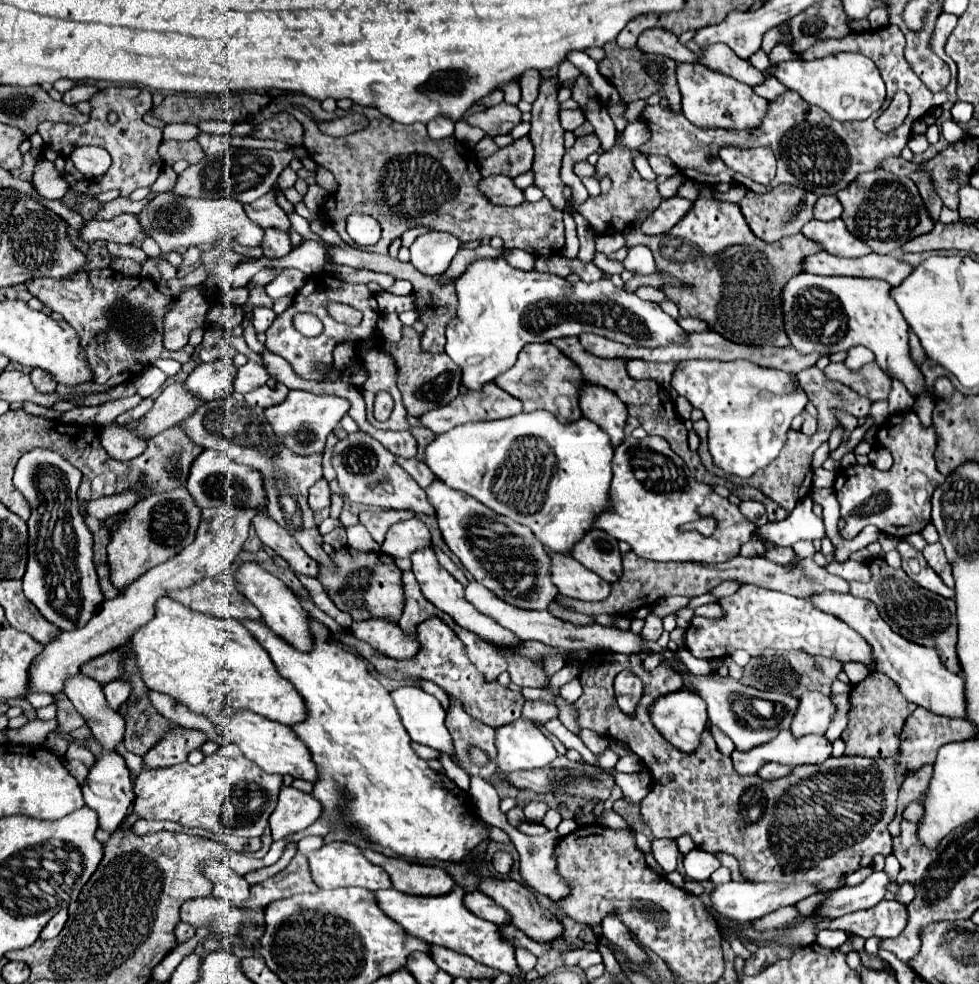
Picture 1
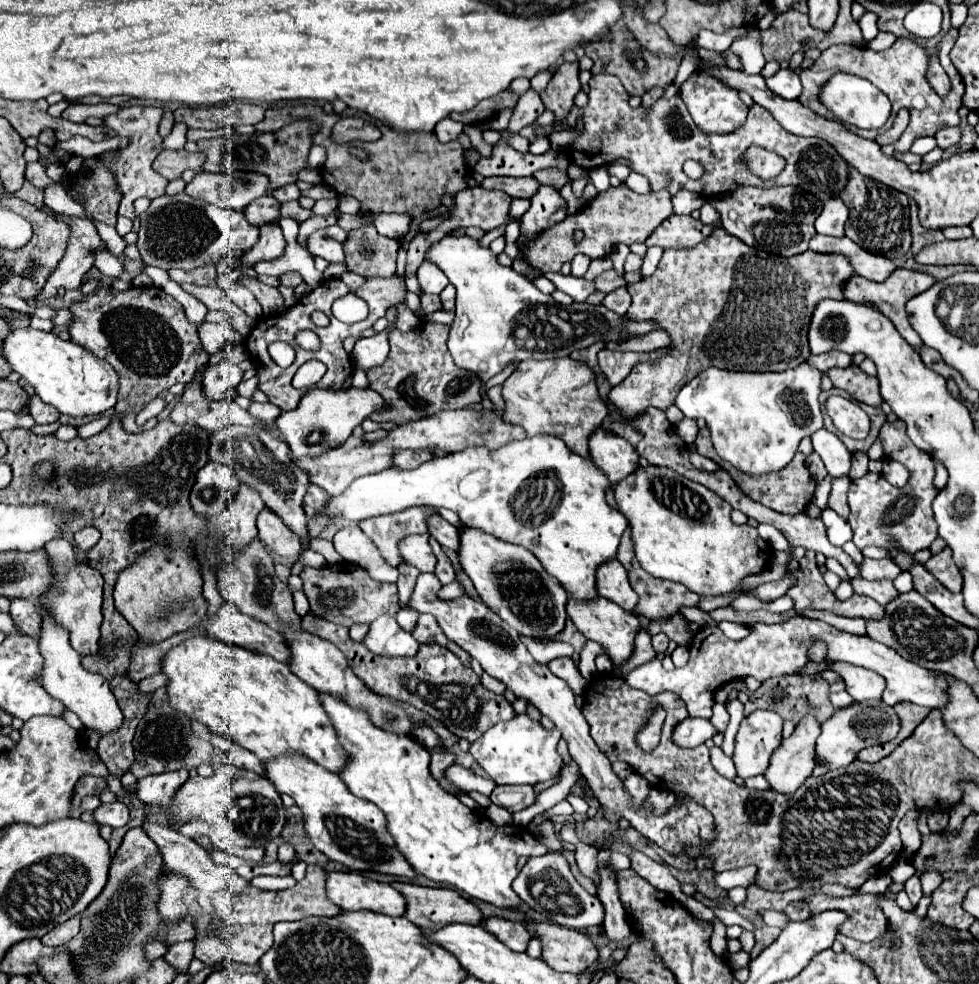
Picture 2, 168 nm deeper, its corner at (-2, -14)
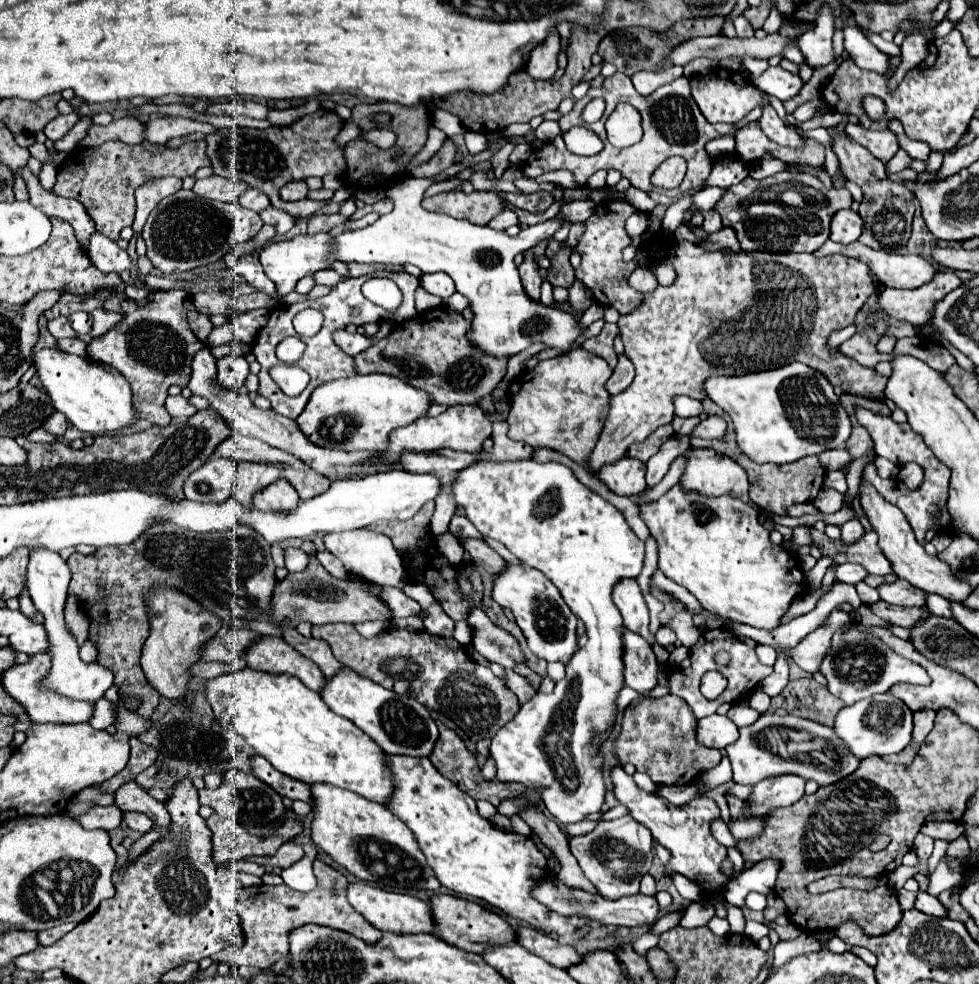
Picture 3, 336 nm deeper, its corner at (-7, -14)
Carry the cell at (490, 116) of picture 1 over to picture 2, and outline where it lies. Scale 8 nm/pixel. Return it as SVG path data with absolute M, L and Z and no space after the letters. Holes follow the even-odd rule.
M500 130L500 138L502 140L506 140L508 142L508 146L512 146L514 150L518 150L518 152L528 152L528 140L526 138L522 138L520 134L512 134L512 132L508 132L508 130Z

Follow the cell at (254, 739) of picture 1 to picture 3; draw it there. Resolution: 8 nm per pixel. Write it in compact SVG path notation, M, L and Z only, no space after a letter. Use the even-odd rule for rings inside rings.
M313 784L311 794L315 798L315 818L311 824L313 842L351 874L399 890L437 890L441 886L413 832L391 810L363 800L363 796L355 796L355 792L331 788L327 784Z

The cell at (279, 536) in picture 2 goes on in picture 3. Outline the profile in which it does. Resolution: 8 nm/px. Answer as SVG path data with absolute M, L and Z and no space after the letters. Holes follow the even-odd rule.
M283 478L275 480L273 484L255 492L253 496L253 504L263 510L287 510L287 508L295 508L297 502L299 502L299 494Z

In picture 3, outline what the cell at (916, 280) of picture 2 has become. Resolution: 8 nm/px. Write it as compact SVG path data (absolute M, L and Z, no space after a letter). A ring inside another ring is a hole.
M939 272L931 284L923 284L915 290L883 288L879 294L879 308L891 318L905 320L913 326L923 326L931 322L935 304L959 286L963 286L963 280L957 278L955 272Z

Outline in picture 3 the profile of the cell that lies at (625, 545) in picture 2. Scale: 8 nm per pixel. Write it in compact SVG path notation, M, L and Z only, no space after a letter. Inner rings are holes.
M583 348L571 350L557 358L541 360L537 364L537 368L519 376L509 388L511 412L509 412L507 424L509 424L511 440L525 442L533 448L557 450L587 468L587 456L591 454L591 448L595 446L595 436L599 436L599 428L603 426L603 420L607 418L609 394L605 390L605 382L609 380L611 374L613 374L613 370L609 368L609 364L603 358L591 354Z

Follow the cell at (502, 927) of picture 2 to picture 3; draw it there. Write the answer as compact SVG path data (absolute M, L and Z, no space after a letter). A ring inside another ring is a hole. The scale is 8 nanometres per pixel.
M519 928L517 936L519 936L519 944L523 948L545 958L553 966L571 968L583 960L583 954L579 954L573 946L559 944L557 940L553 940L551 936L547 936L545 932L539 932L535 928Z

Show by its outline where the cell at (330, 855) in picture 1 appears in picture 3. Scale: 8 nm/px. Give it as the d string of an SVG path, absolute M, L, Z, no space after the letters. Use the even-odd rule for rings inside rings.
M349 884L347 898L349 898L351 906L357 912L361 912L381 932L393 932L393 934L419 934L419 932L433 934L435 932L431 906L427 902L423 902L423 900L413 898L413 896L385 892L381 888L369 886L369 884Z

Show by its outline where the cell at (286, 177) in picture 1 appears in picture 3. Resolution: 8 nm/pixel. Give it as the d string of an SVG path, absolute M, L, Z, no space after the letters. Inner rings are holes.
M293 180L289 184L285 184L281 190L279 190L279 196L281 200L285 202L291 202L291 200L303 200L307 196L307 184L303 180Z

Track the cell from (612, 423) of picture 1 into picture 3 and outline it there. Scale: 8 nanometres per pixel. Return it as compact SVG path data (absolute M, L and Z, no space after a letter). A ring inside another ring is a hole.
M623 456L615 464L607 464L599 470L599 480L609 486L617 496L639 496L645 488L645 464L641 460Z

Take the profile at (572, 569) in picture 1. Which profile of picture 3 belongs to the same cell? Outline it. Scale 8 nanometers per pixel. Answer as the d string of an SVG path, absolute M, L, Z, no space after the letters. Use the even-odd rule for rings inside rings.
M623 632L625 640L625 682L629 688L637 690L643 696L649 696L649 692L657 686L657 674L659 664L651 650L651 646L633 632Z

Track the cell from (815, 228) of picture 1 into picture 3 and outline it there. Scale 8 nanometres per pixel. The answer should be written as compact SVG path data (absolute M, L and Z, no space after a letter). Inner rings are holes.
M827 240L823 244L823 248L819 248L813 256L815 258L825 258L825 256L831 256L831 254L847 254L851 258L857 258L861 262L865 262L877 276L879 280L883 280L885 286L889 288L919 288L921 284L927 284L935 278L935 274L939 272L939 264L931 262L931 260L925 260L923 256L917 256L917 254L895 254L895 252L885 252L885 250L871 250L867 246L863 246L861 242L853 242L849 246L843 246L843 244L835 244L833 240Z

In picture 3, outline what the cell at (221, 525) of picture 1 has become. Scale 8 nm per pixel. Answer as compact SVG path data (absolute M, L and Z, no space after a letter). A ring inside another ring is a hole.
M239 462L233 496L241 504L251 504L253 492L259 488L265 488L267 484L275 482L277 478L279 478L277 468L267 462Z

